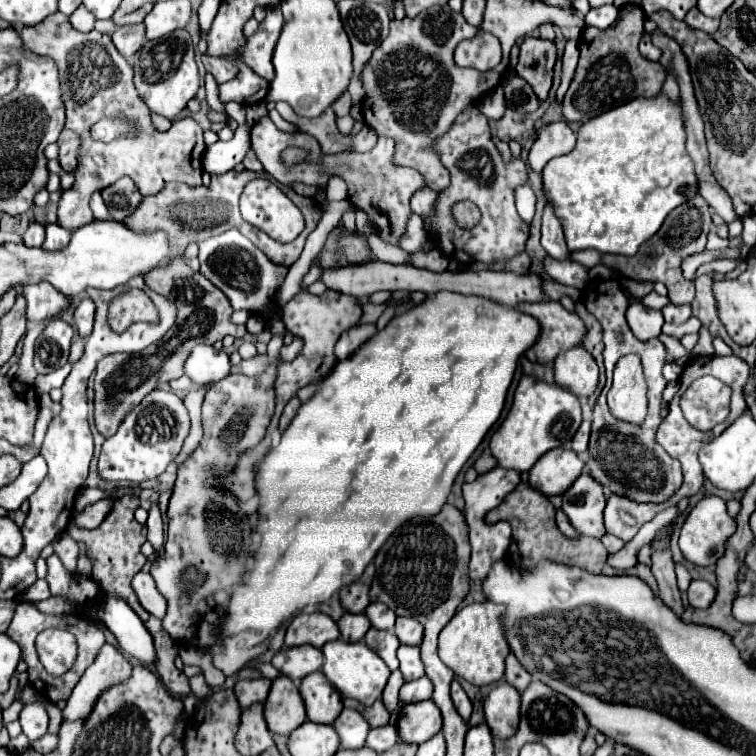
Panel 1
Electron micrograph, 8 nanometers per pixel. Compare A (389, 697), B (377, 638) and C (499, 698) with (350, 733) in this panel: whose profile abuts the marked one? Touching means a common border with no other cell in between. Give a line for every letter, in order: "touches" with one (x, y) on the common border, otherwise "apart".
A: apart
B: apart
C: apart

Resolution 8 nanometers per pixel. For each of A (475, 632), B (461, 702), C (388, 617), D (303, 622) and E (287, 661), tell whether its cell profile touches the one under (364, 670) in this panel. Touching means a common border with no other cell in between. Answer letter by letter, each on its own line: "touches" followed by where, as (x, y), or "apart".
A: apart
B: apart
C: apart
D: touches (329, 641)
E: touches (323, 658)

